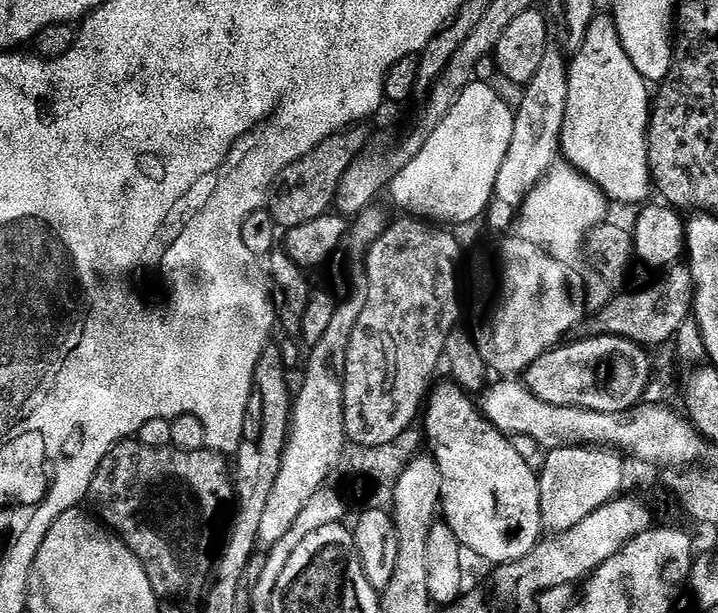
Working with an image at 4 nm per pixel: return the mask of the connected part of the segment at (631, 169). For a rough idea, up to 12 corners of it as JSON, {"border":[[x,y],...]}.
{"border":[[611,15],[570,60],[560,140],[613,201],[654,188],[649,81]]}

